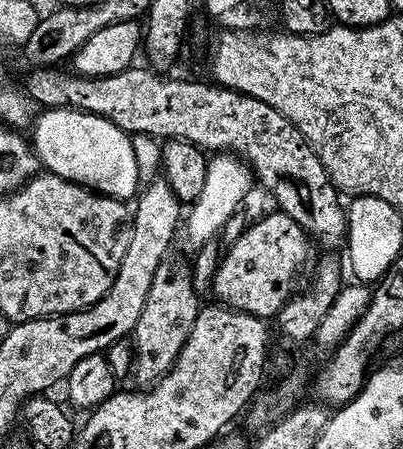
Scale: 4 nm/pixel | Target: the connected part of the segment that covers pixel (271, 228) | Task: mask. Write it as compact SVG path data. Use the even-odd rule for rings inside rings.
M271 209L252 227L247 227L231 243L231 248L219 259L213 294L220 304L234 307L258 319L271 321L287 304L296 290L295 278L307 263L309 235L293 217L278 209Z

